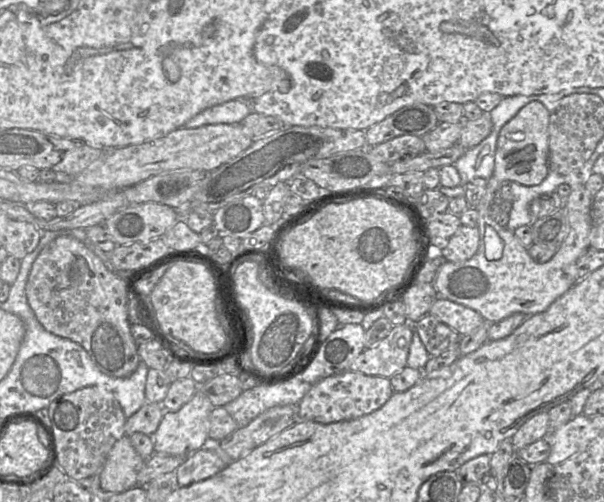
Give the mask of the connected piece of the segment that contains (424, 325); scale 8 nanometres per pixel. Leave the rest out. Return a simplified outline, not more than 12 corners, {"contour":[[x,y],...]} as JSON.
{"contour":[[426,314],[416,329],[430,356],[459,344],[462,335]]}

